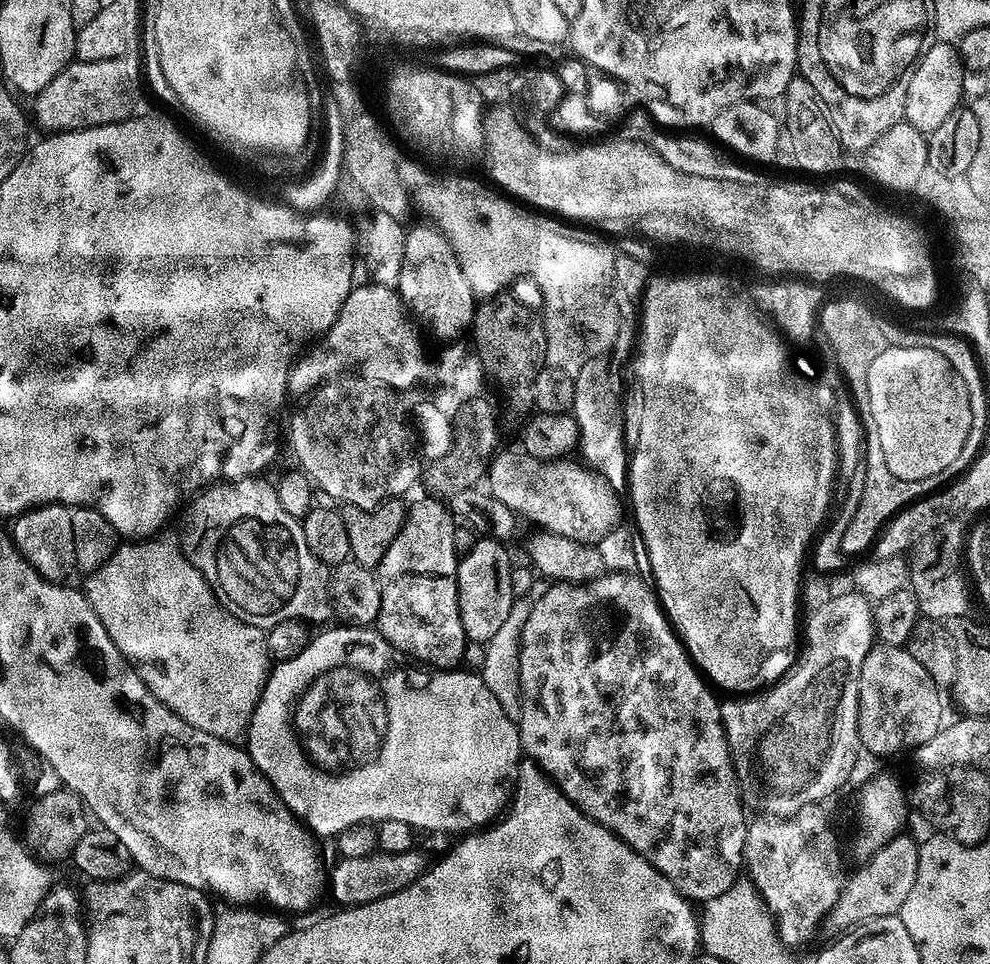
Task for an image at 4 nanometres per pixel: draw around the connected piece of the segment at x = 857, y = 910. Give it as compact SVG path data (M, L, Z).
M908 834L895 836L886 842L884 848L879 848L873 856L867 857L866 862L852 877L843 881L838 900L822 921L822 928L831 934L843 934L849 928L883 916L895 916L899 913L910 886L914 884L920 857L920 844L912 841Z

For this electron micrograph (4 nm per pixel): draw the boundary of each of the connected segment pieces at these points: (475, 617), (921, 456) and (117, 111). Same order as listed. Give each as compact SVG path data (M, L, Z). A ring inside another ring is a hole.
M480 538L473 549L463 555L457 563L458 610L462 618L465 641L486 645L510 615L514 599L510 574L514 561L508 557L508 552L504 548L507 547L501 541Z
M906 344L903 346L886 346L874 358L874 362L870 362L870 370L866 378L866 390L870 394L870 414L874 414L874 426L876 427L876 440L882 445L882 458L886 458L886 466L890 470L890 474L894 474L894 478L902 478L903 480L921 480L922 478L936 478L943 468L948 468L960 456L960 451L964 448L964 443L968 440L968 435L972 432L972 416L974 409L970 406L970 398L966 394L966 382L962 382L962 378L954 370L954 366L950 366L950 362L946 362L946 358L933 348L926 348L919 344Z
M129 54L126 56L119 56L113 60L103 60L102 62L82 62L81 60L76 60L75 62L68 65L68 67L63 68L61 72L56 75L53 80L40 92L35 93L34 100L36 100L36 120L34 116L34 124L40 128L45 128L43 131L45 133L51 134L54 132L77 132L83 128L93 128L94 126L106 126L107 124L117 124L123 120L131 120L134 113L137 111L136 108L136 95L140 92L140 84L142 88L142 64L134 58L135 55Z

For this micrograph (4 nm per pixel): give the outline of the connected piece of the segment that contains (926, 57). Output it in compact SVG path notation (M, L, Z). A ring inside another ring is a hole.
M948 42L929 43L913 67L910 86L906 86L906 110L904 111L904 120L907 124L914 126L918 131L925 134L938 130L938 125L941 124L949 114L954 114L956 108L961 107L963 100L960 99L964 96L964 79L966 79L966 73L964 71L964 64L960 60L959 51Z

